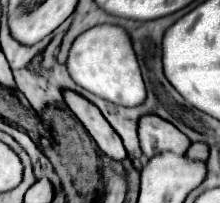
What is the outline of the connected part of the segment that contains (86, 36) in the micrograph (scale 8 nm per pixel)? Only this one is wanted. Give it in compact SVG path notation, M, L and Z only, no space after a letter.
M102 24L80 34L70 48L66 66L68 66L70 78L78 86L112 104L132 108L132 106L140 106L146 98L146 88L144 88L136 54L132 50L132 42L120 26Z

